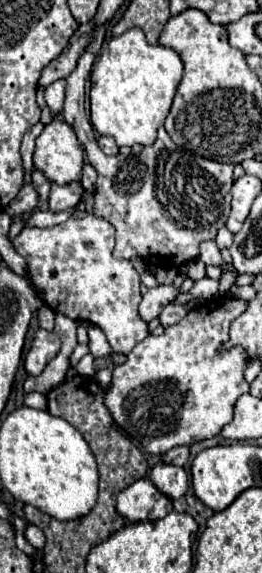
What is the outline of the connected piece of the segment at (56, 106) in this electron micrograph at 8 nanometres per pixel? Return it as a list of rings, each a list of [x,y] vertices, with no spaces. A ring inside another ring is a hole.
[[[59,79],[59,81],[51,83],[51,85],[45,89],[45,103],[47,103],[51,115],[61,115],[61,111],[63,111],[65,85],[67,85],[67,81],[65,81],[65,79]]]

